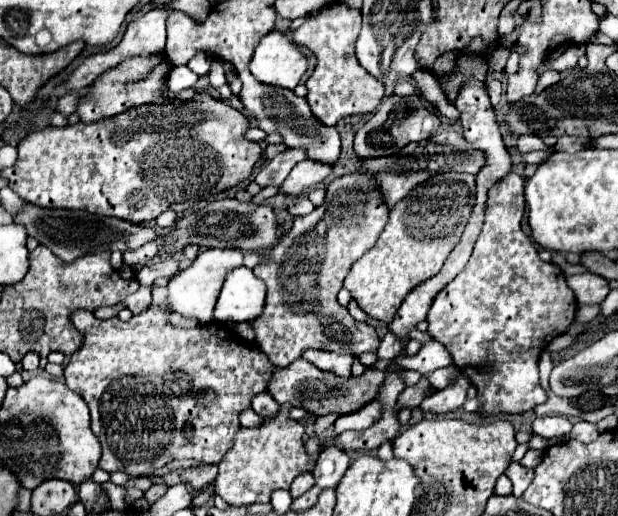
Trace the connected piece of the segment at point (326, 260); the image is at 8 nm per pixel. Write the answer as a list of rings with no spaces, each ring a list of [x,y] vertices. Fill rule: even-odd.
[[[350,172],[336,180],[332,180],[326,188],[326,198],[320,206],[316,206],[310,214],[298,216],[292,228],[278,240],[276,248],[270,248],[262,262],[254,268],[254,274],[264,280],[268,294],[266,294],[266,308],[260,318],[252,322],[256,332],[256,344],[276,366],[286,367],[306,348],[322,348],[330,352],[344,352],[352,356],[360,356],[362,352],[376,352],[378,350],[378,334],[372,326],[356,322],[346,308],[342,308],[336,300],[336,294],[342,288],[346,274],[354,260],[366,254],[378,240],[380,232],[388,222],[388,208],[382,204],[382,196],[378,196],[378,188],[374,188],[374,180],[366,176],[366,172]],[[288,300],[320,300],[318,304],[288,304]]]

